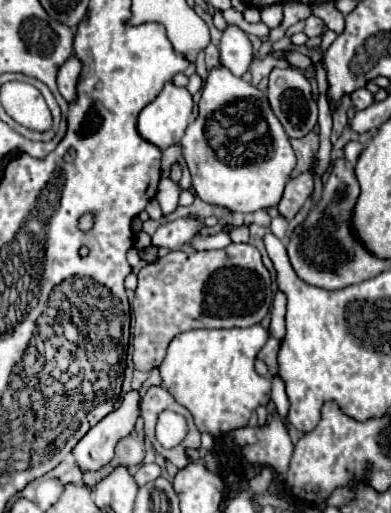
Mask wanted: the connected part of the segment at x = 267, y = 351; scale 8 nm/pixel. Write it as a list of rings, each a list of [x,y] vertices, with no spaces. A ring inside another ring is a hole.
[[[270,334],[270,336],[268,336],[268,342],[266,342],[266,344],[262,346],[262,350],[258,352],[258,358],[266,362],[266,366],[268,366],[268,370],[270,370],[270,376],[276,376],[276,372],[278,372],[278,366],[276,366],[278,348],[280,348],[280,340]]]

